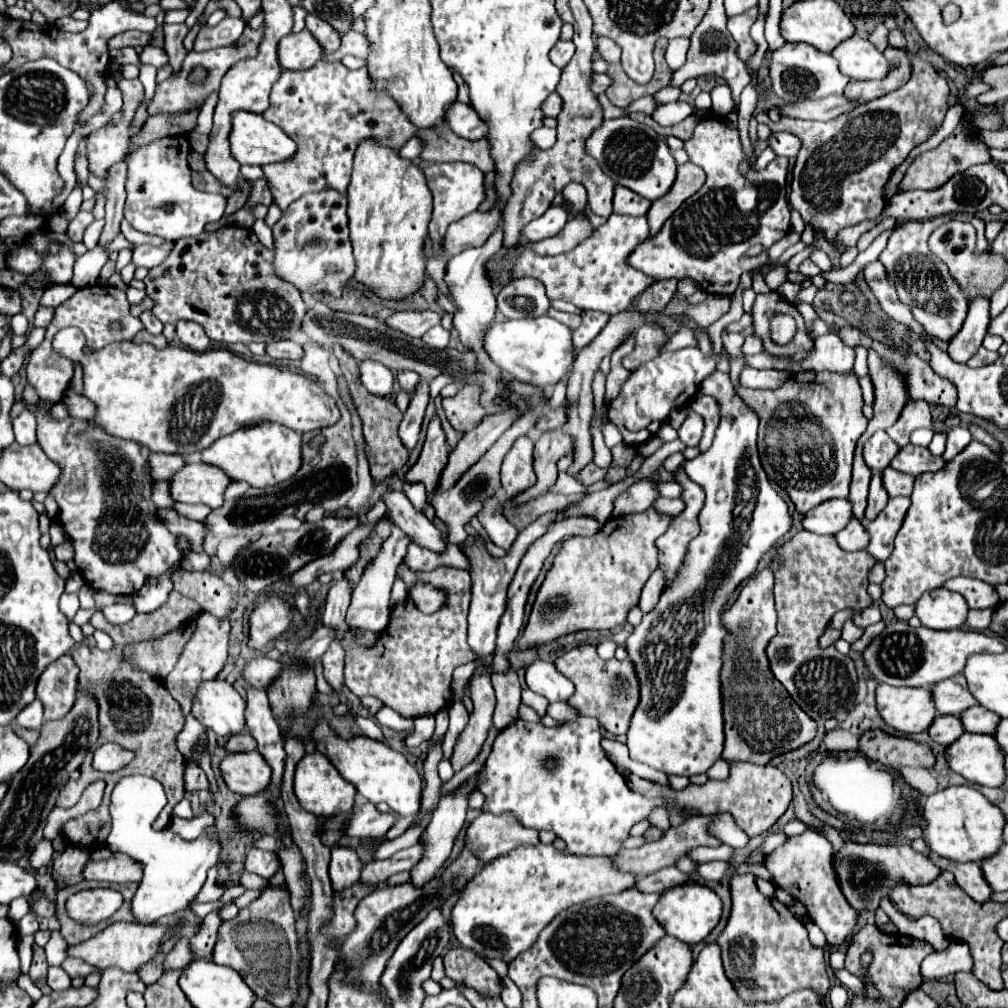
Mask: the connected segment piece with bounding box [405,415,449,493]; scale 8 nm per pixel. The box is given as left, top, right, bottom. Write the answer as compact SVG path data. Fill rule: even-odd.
M435 415L433 421L429 423L423 451L421 451L417 463L407 471L405 481L423 483L427 493L433 493L439 487L441 475L447 467L447 459L449 459L449 451L447 451L447 443L445 443L445 433L441 429L439 417Z

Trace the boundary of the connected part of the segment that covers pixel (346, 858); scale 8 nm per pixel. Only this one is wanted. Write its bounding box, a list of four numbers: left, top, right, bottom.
[329,847,363,893]

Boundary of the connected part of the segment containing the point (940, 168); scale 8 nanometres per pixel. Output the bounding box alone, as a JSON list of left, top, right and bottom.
[899,121,993,191]

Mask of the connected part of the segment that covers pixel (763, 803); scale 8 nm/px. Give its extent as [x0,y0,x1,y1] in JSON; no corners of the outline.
[627,763,791,837]

